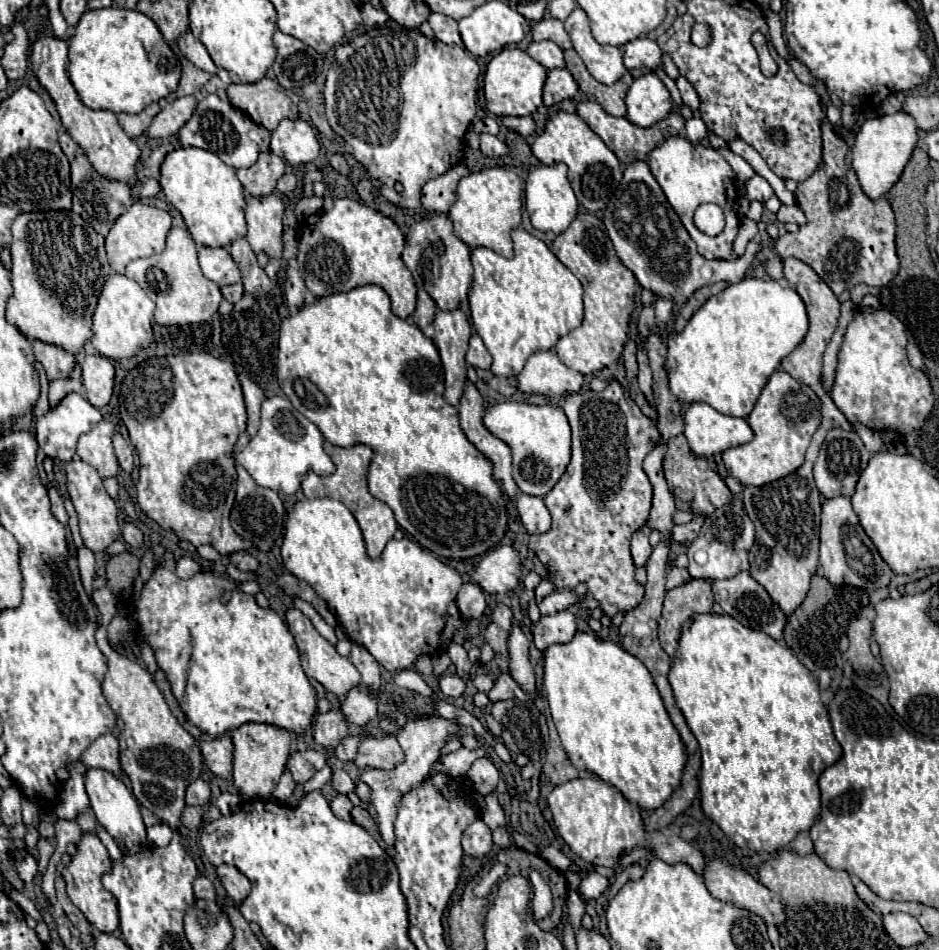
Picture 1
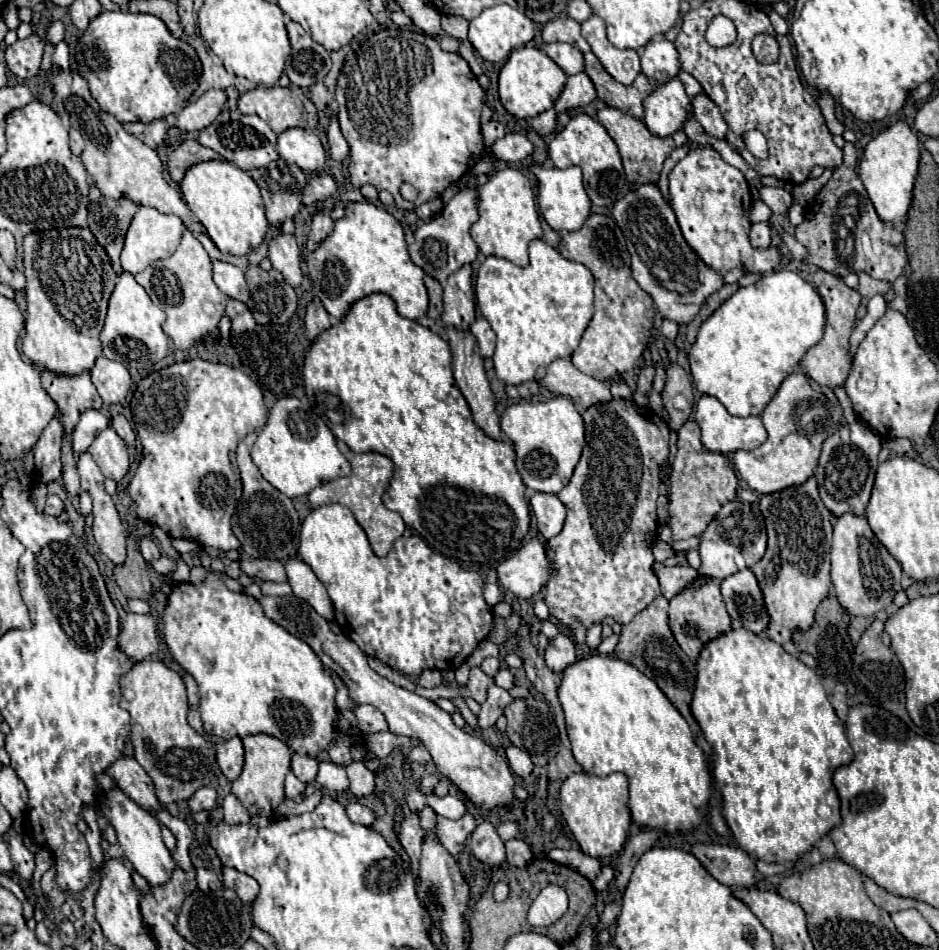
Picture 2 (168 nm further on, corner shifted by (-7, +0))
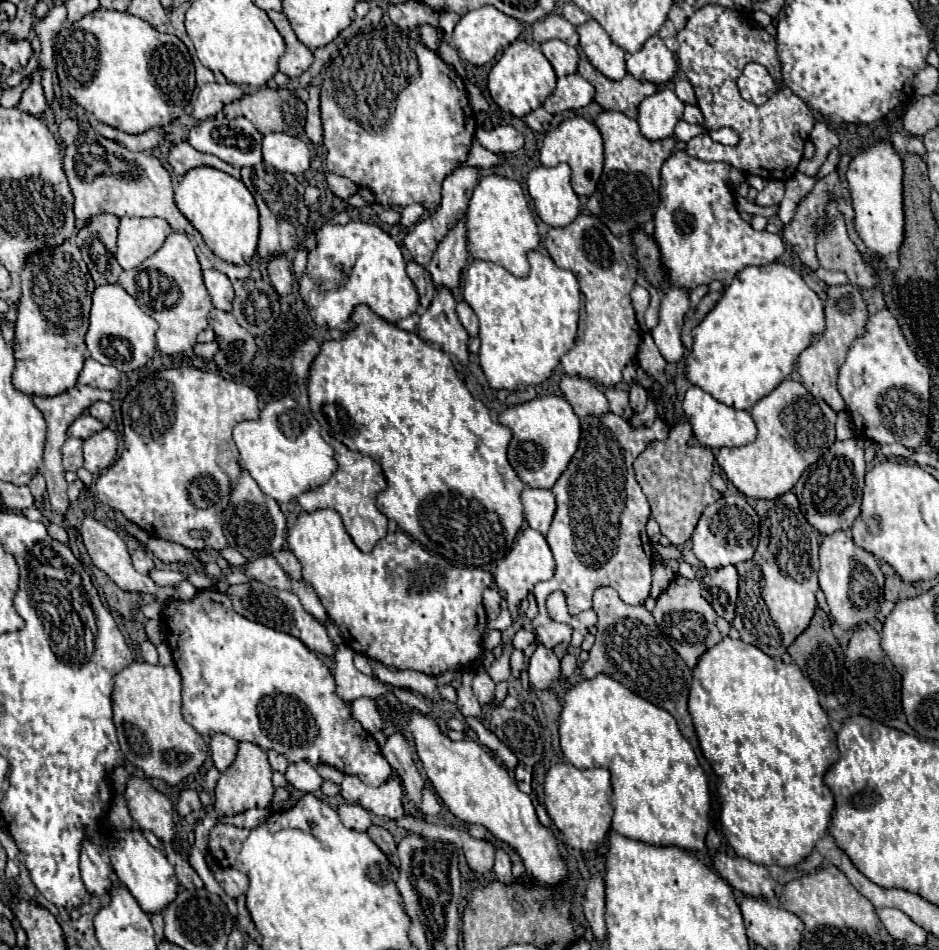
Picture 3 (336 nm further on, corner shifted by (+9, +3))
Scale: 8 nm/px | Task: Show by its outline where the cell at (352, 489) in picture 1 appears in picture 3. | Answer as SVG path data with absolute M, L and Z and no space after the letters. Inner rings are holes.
M324 433L324 439L336 451L338 471L330 477L328 483L302 493L298 497L298 503L304 507L304 511L316 511L316 509L326 509L326 507L336 509L344 521L348 535L356 543L356 547L364 553L370 553L372 547L386 535L386 525L388 525L388 519L376 509L376 495L380 491L384 491L384 487L386 487L384 473L372 457L350 451L346 445L342 445L340 441L336 441L328 433Z

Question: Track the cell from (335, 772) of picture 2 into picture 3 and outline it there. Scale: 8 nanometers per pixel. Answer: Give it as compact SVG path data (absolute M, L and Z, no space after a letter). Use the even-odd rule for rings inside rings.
M308 761L292 763L292 767L288 767L288 771L286 771L286 779L290 781L290 785L294 785L296 789L300 789L302 793L314 793L324 783L322 775Z

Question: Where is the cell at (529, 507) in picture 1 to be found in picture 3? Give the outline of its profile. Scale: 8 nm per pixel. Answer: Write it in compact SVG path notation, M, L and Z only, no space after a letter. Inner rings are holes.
M524 487L522 503L524 503L524 517L526 517L528 525L544 535L552 523L554 511L556 511L556 501L554 501L552 491Z

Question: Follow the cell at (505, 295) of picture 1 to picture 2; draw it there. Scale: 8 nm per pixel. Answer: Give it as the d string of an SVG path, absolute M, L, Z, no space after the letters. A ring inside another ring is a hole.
M544 240L530 242L530 266L526 268L488 256L476 276L476 302L498 336L492 356L498 380L510 386L542 380L550 362L570 358L594 314L592 290L590 270L566 260Z

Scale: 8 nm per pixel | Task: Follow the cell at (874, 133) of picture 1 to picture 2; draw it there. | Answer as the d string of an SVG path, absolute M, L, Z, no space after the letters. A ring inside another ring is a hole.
M898 122L886 130L882 130L876 138L872 138L864 150L860 160L858 176L872 200L876 214L884 222L904 224L908 218L908 208L912 202L912 188L918 174L918 160L920 160L920 144L908 124Z

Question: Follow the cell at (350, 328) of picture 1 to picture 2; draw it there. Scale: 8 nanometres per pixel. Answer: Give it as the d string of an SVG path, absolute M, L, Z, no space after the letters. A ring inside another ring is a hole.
M372 294L366 296L362 300L358 300L352 310L346 314L346 318L338 324L332 326L330 330L326 330L322 336L318 336L312 346L306 352L306 360L304 360L304 388L306 388L306 396L310 400L312 410L326 422L326 426L334 432L334 436L342 442L346 442L354 452L378 452L388 456L394 462L394 476L392 482L388 486L388 490L382 496L382 502L388 510L398 512L402 516L402 520L406 522L406 526L414 528L434 550L438 550L440 554L448 556L448 558L456 558L462 562L502 562L504 558L508 558L510 554L514 554L524 536L530 530L530 506L528 506L528 498L524 496L524 482L516 470L516 452L514 446L508 440L494 440L488 434L484 434L482 428L478 428L474 424L470 406L466 402L466 398L462 396L462 392L458 390L456 382L454 382L454 374L452 374L452 350L448 346L446 340L442 340L438 334L434 334L430 328L420 326L414 320L402 318L396 312L394 300L386 294Z

